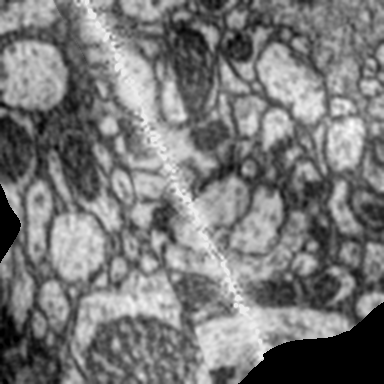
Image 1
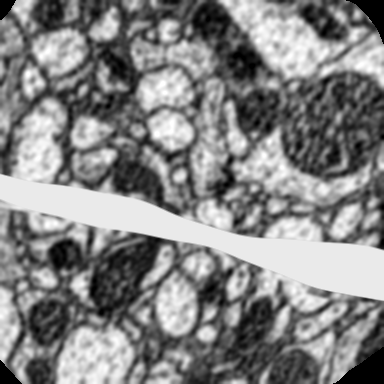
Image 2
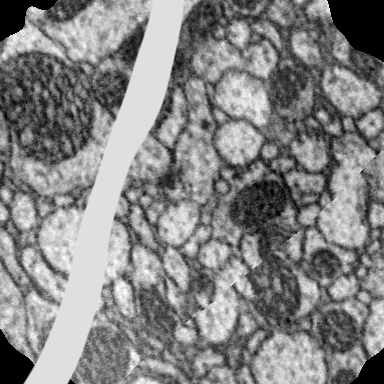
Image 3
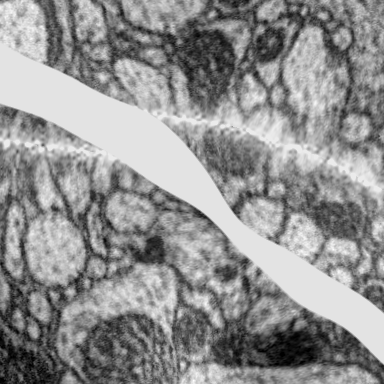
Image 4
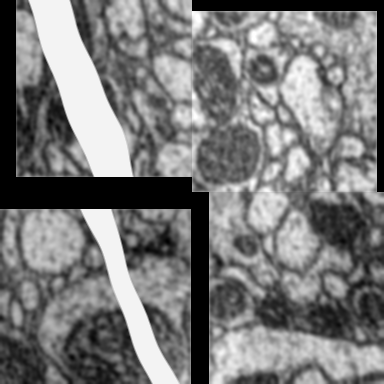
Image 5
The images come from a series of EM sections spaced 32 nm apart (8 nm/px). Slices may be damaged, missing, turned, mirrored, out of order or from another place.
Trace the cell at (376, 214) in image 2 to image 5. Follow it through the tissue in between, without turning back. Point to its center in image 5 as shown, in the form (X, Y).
(3, 297)

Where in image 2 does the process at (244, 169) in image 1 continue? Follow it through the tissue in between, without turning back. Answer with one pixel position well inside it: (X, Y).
(138, 130)

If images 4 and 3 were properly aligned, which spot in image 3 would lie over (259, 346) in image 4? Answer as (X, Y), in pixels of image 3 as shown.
(191, 40)

